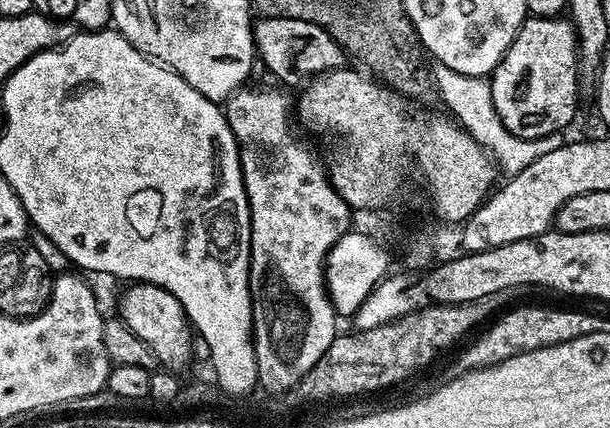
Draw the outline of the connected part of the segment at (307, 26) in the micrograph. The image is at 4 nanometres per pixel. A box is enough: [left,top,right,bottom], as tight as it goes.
[251,17,346,83]

